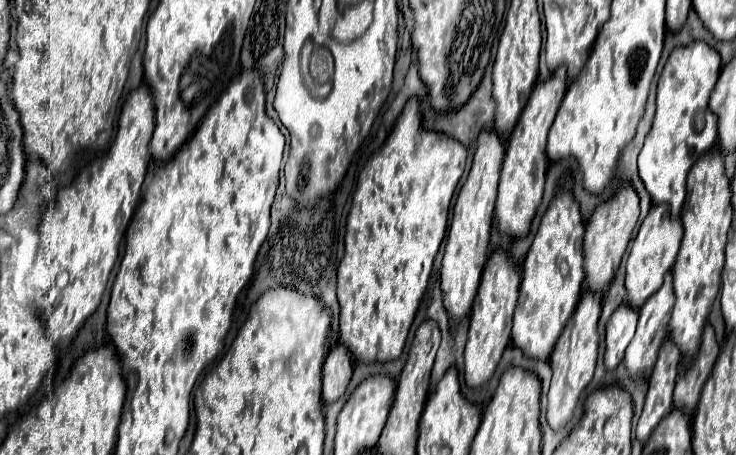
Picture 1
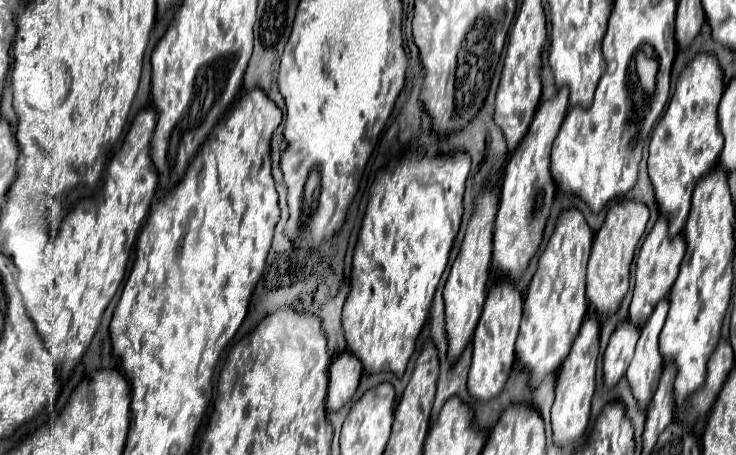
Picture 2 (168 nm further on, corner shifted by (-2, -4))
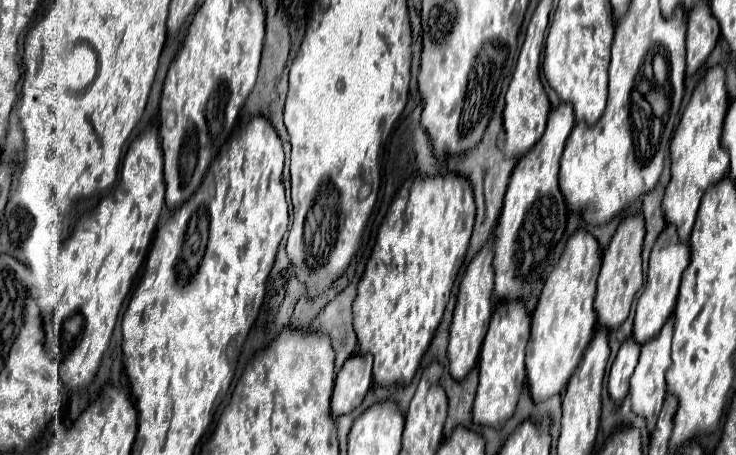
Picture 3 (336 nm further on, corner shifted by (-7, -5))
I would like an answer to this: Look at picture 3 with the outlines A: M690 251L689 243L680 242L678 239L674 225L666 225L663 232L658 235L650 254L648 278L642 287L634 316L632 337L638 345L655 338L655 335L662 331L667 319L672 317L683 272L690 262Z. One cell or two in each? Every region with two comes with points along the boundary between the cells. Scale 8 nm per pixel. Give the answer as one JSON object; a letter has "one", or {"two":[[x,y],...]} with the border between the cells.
{"A":"one"}

